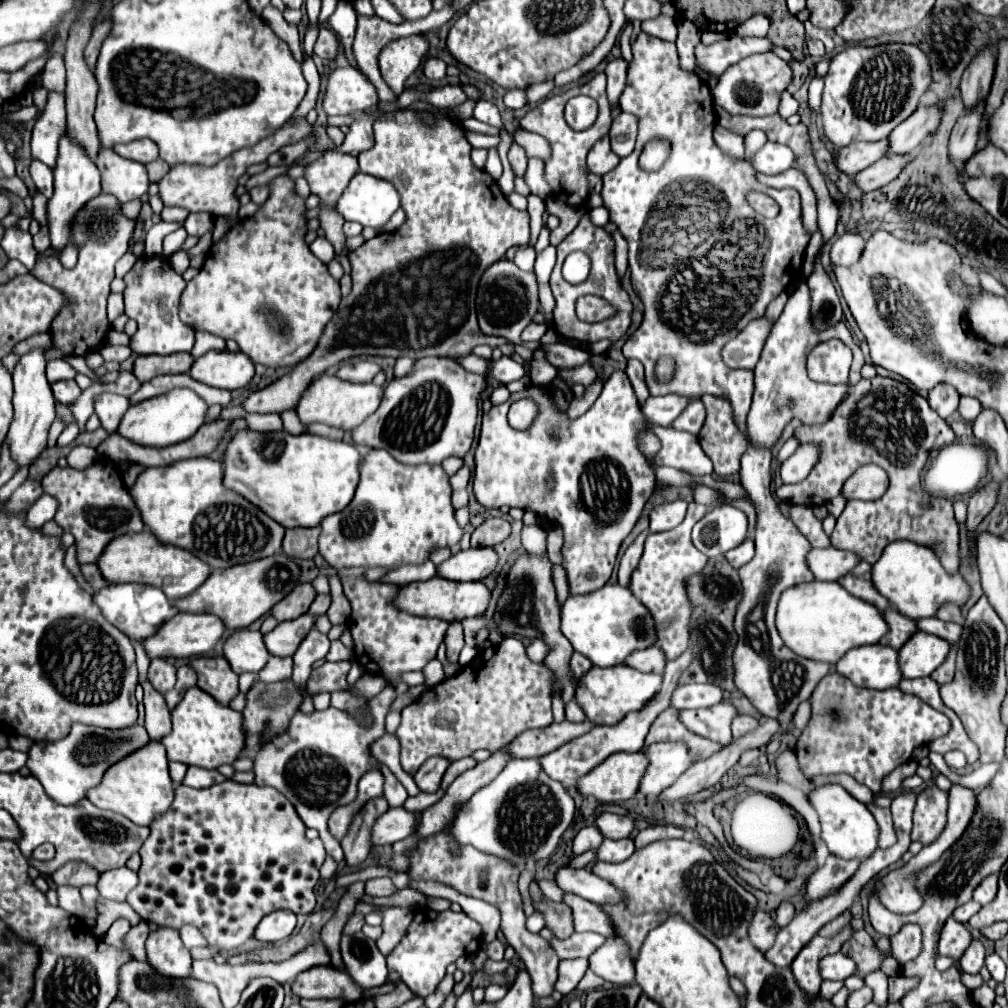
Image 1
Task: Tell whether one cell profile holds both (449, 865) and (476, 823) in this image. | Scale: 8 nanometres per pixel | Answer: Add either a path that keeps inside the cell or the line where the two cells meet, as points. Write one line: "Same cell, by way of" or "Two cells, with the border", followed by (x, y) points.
Two cells, with the border (450, 830), (450, 836), (458, 846), (471, 844), (482, 852), (509, 860), (509, 863), (512, 863), (515, 867), (522, 868)

